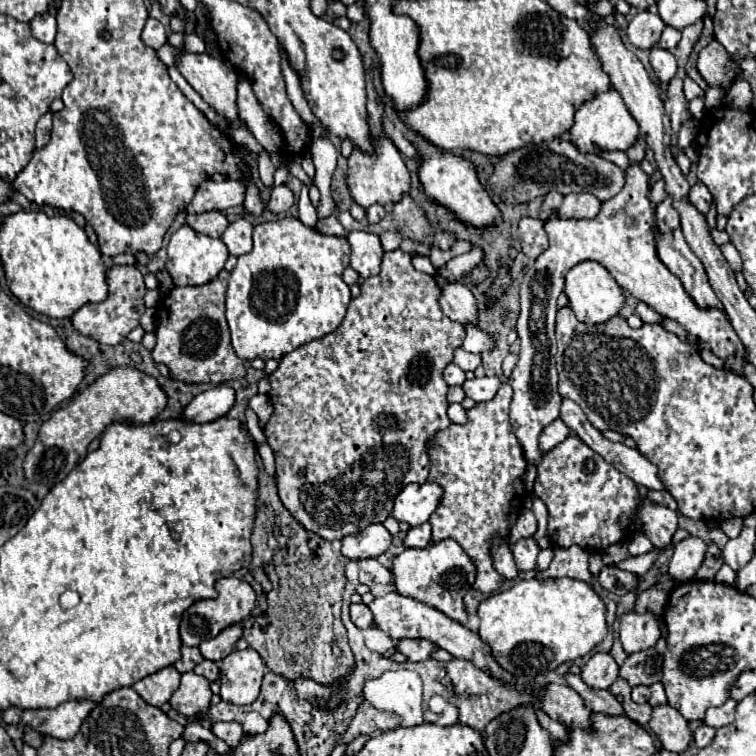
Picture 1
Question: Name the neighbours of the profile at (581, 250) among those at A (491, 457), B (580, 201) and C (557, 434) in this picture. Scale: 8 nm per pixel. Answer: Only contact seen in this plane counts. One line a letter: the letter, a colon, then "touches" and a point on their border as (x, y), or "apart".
A: touches (511, 424)
B: touches (579, 217)
C: touches (541, 434)

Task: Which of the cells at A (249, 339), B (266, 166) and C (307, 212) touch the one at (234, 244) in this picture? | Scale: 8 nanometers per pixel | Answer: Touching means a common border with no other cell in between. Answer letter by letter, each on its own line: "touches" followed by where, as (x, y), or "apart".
A: touches (252, 244)
B: apart
C: apart

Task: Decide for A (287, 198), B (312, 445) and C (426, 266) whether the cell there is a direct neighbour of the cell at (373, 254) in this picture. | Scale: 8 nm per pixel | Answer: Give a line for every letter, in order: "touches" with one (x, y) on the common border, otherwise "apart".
A: apart
B: touches (380, 267)
C: apart

